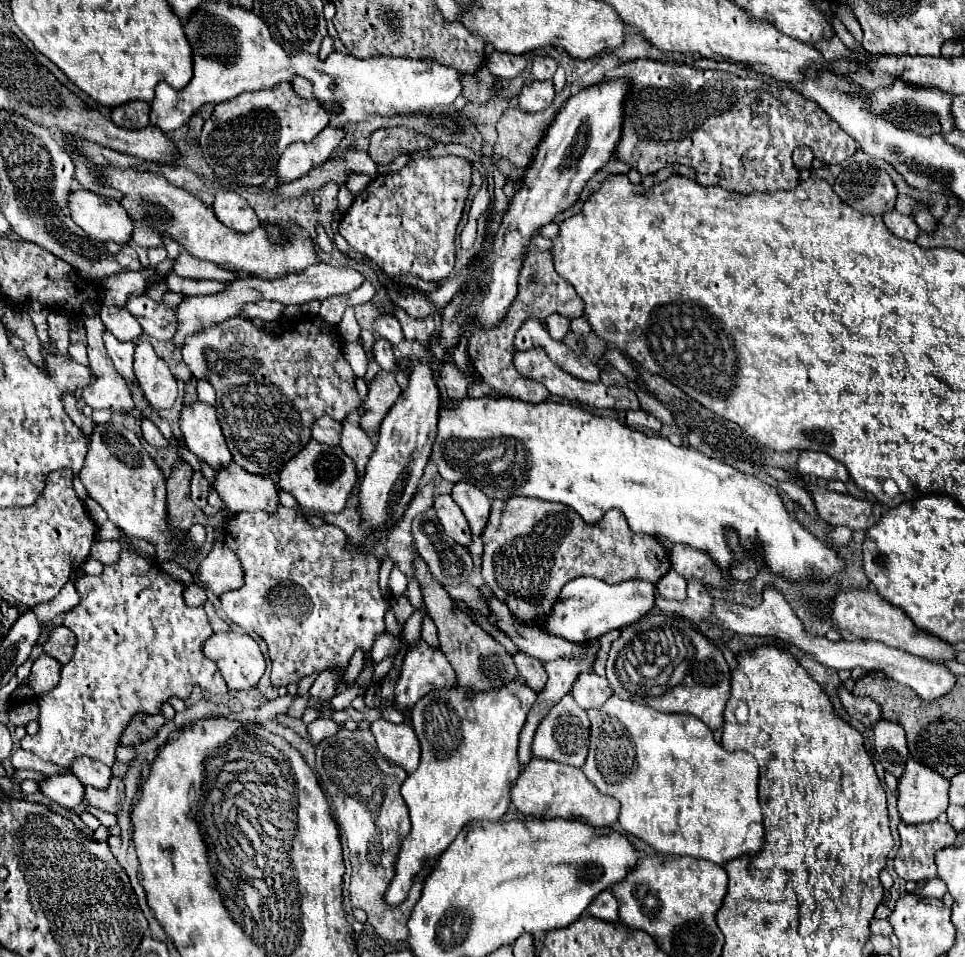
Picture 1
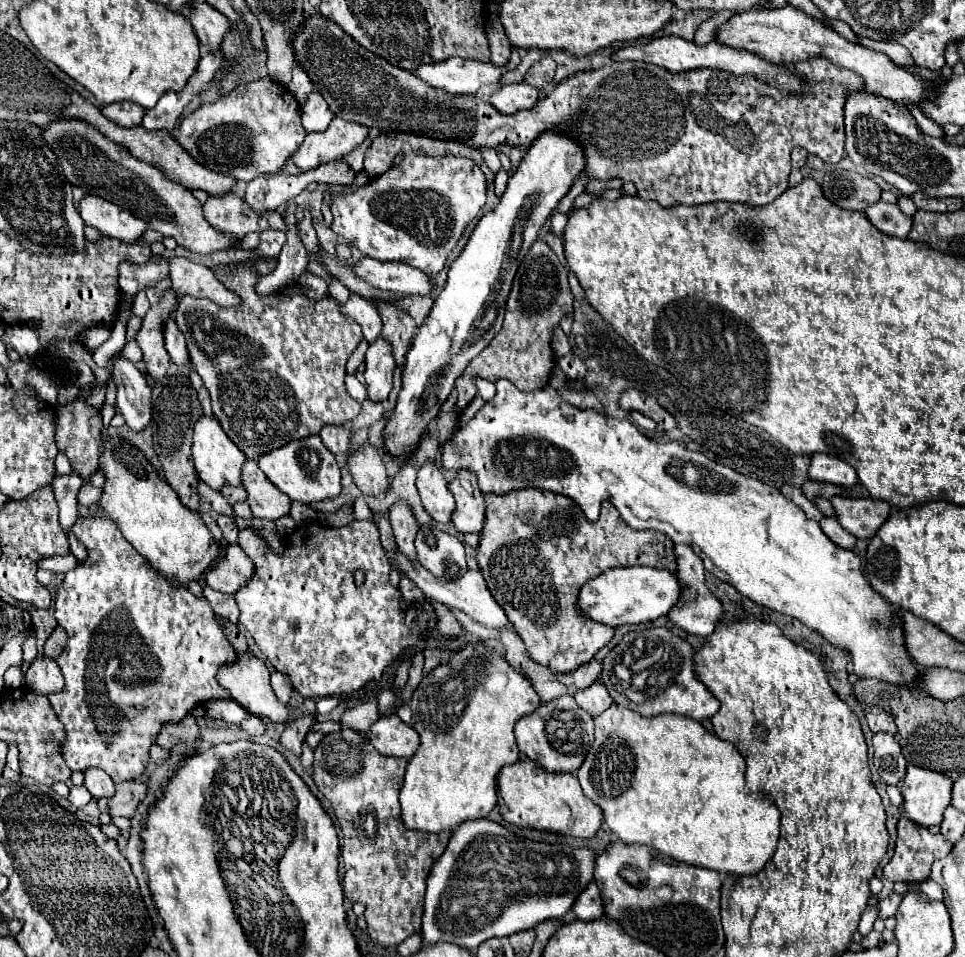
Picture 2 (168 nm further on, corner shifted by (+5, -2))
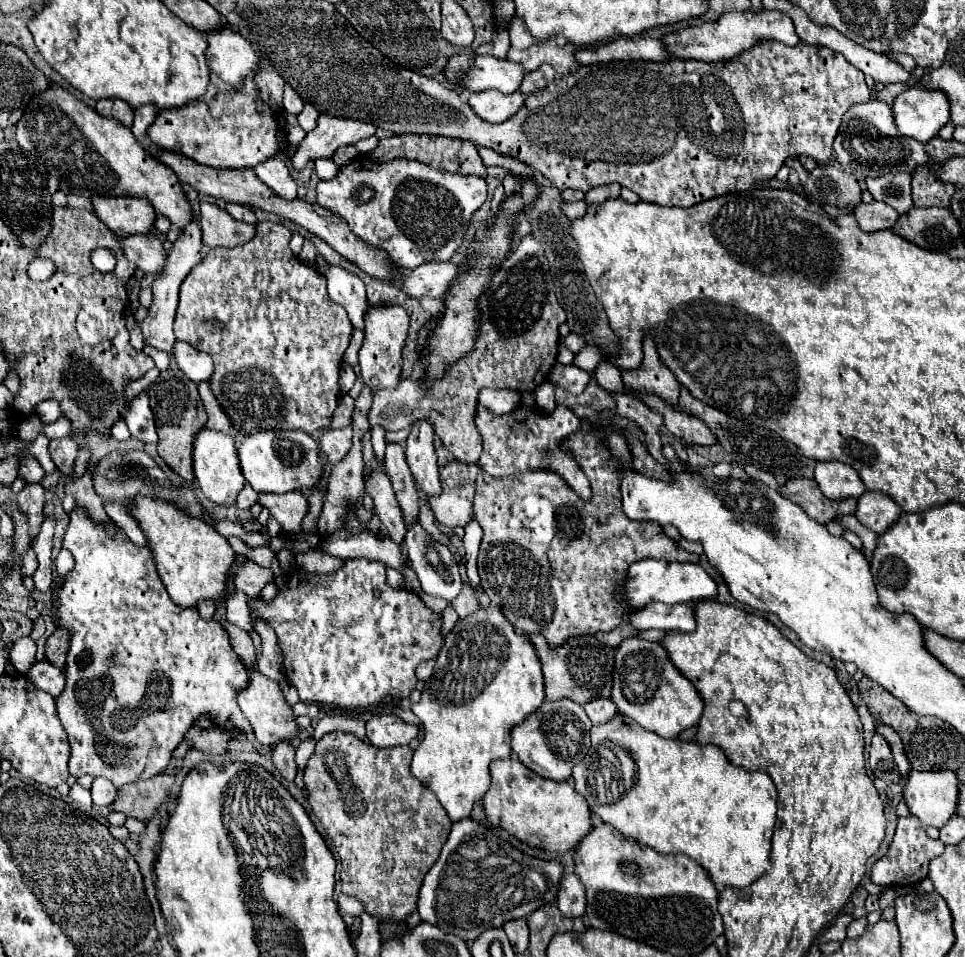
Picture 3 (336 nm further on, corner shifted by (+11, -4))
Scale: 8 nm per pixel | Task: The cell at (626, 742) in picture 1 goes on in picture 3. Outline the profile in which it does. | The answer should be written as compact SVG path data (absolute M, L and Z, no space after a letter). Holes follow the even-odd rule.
M622 713L610 721L594 725L590 755L572 771L576 791L588 801L590 811L604 823L614 825L622 835L652 847L662 855L686 853L702 865L718 889L746 887L766 869L770 841L776 823L776 787L764 771L746 771L734 767L718 745L700 745L696 741L664 739L640 729Z

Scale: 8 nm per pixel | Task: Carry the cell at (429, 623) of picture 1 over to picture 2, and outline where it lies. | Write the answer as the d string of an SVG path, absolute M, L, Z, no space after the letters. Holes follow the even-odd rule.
M426 649L424 657L426 657L424 669L422 669L424 673L430 673L430 669L434 669L434 667L438 667L442 663L442 653L438 649Z

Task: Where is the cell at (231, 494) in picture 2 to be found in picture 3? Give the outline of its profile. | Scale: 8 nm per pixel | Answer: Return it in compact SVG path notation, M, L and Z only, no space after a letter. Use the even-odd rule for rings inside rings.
M244 485L244 489L238 493L238 497L236 497L236 501L234 501L234 507L242 509L242 511L248 511L248 509L250 509L250 507L252 507L256 501L258 501L256 491L254 491L252 487Z

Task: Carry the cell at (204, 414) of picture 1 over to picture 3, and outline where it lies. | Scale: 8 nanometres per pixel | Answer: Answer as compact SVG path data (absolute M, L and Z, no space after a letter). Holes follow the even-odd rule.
M202 429L194 439L194 451L192 451L194 453L194 477L196 477L202 493L218 505L232 505L238 491L246 483L236 451L238 449L234 445L234 439L220 431Z

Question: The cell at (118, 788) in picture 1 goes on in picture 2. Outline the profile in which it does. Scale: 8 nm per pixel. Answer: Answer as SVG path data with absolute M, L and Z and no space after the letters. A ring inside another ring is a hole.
M124 781L116 785L116 795L108 799L100 799L98 807L104 813L120 815L120 817L132 817L138 809L140 801L146 797L148 785L138 781Z

